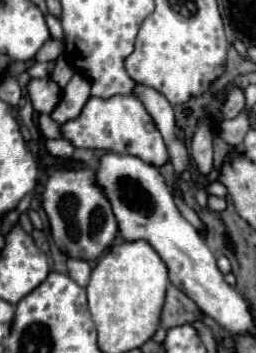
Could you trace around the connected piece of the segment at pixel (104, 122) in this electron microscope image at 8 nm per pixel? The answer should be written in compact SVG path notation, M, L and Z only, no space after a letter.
M113 96L109 100L89 98L81 116L65 122L61 130L63 138L77 148L105 148L111 152L133 154L153 166L161 166L169 158L161 132L137 96Z

